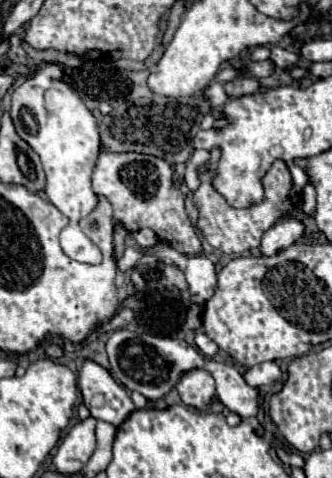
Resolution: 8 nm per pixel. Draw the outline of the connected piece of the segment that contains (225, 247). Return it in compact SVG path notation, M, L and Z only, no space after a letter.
M219 149L211 151L211 159L207 161L207 171L199 175L201 179L201 187L197 189L197 193L193 195L195 205L199 209L199 223L197 227L201 229L203 237L221 253L251 253L251 255L259 255L259 243L261 237L265 233L265 229L269 229L279 217L289 215L291 211L291 201L289 201L289 191L291 191L291 175L289 169L283 161L275 161L271 165L271 169L267 171L267 175L263 177L263 185L265 185L265 201L249 207L249 209L233 209L227 205L227 201L211 187L211 177L213 177L213 169L219 161Z

